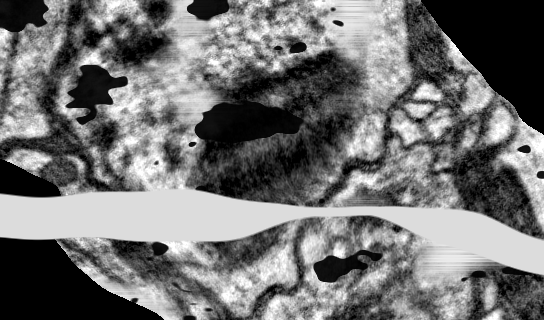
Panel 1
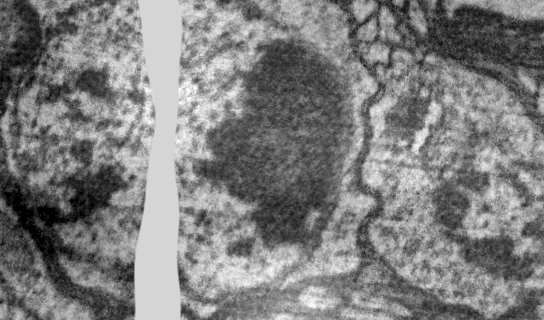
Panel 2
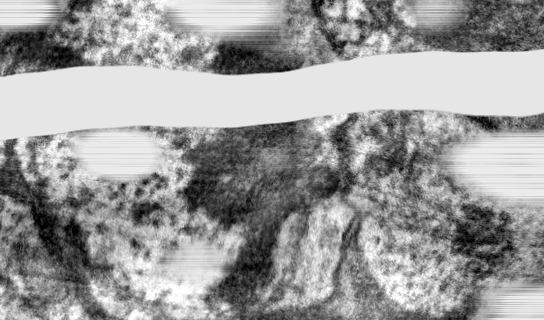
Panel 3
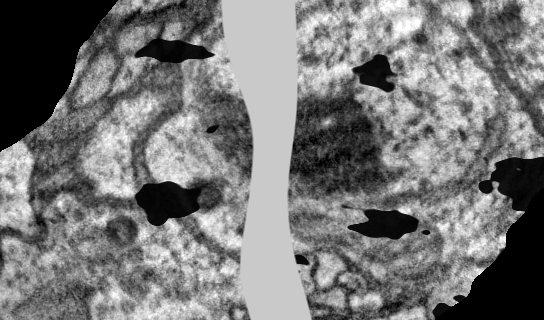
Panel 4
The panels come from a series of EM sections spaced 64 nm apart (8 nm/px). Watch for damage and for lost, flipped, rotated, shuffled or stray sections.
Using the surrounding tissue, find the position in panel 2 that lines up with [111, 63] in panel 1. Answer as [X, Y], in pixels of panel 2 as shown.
[83, 221]

